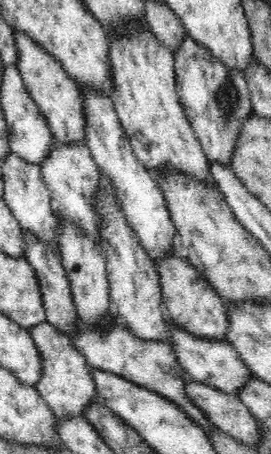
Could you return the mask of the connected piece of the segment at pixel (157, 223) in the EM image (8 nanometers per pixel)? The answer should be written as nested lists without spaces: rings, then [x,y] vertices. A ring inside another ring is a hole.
[[[83,84],[80,85],[80,91],[84,97],[84,111],[86,111],[84,143],[90,149],[92,158],[103,172],[103,176],[111,180],[113,193],[119,202],[119,207],[123,210],[128,225],[132,227],[140,245],[148,252],[153,261],[172,257],[177,228],[172,223],[164,193],[158,187],[158,183],[154,181],[152,173],[135,155],[128,135],[122,128],[114,101],[110,96],[95,92]]]

